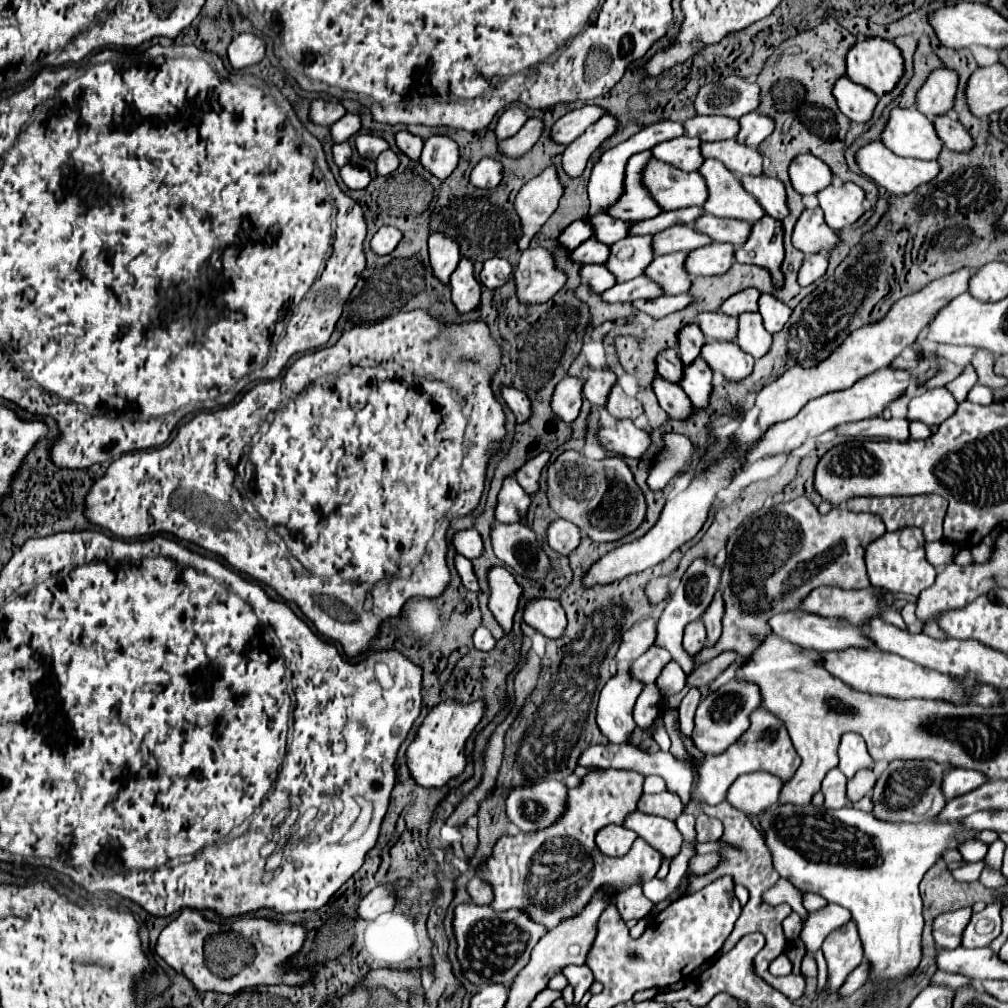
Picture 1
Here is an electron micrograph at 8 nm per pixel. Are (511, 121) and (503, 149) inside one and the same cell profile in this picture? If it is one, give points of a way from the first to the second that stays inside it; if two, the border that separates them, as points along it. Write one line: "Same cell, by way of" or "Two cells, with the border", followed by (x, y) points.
Two cells, with the border (498, 141), (503, 141), (515, 135), (529, 118)

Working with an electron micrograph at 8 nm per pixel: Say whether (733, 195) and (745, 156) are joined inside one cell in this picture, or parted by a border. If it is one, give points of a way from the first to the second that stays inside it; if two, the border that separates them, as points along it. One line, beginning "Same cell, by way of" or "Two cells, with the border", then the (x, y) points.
Two cells, with the border (705, 159), (712, 158), (721, 161), (728, 171), (731, 171), (739, 178)

